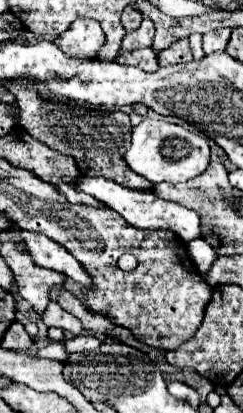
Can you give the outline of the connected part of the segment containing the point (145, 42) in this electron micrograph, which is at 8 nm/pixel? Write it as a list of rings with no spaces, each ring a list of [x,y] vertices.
[[[143,18],[142,24],[138,30],[128,30],[126,36],[122,38],[122,50],[136,50],[136,48],[146,48],[146,46],[152,46],[152,38],[154,38],[154,24]]]

